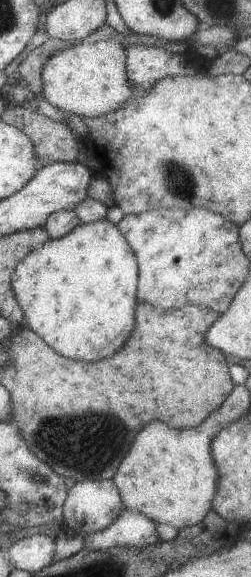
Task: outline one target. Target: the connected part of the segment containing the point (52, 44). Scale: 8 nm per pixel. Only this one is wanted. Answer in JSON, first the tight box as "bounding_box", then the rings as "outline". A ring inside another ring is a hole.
{"bounding_box":[16,38,70,95],"outline":[[[48,38],[40,46],[30,51],[18,65],[16,76],[21,76],[27,83],[27,88],[35,95],[42,93],[41,70],[44,63],[59,51],[68,48],[70,42]]]}

